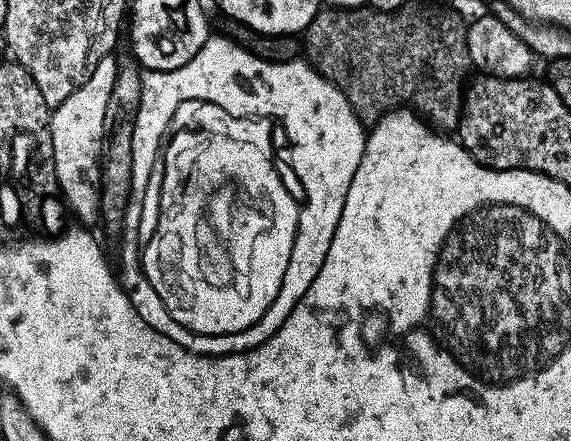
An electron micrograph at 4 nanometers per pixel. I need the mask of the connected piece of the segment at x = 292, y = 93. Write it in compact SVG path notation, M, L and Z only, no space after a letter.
M211 36L188 64L147 73L146 85L140 92L136 128L132 132L132 164L135 168L152 165L157 156L159 159L164 142L162 136L170 130L172 112L176 112L184 100L220 104L224 112L239 116L263 114L266 118L279 118L290 141L290 166L306 193L306 206L304 202L298 211L298 231L292 252L285 255L286 267L280 270L280 288L274 290L274 298L266 302L266 310L262 310L254 322L238 326L238 330L206 332L202 343L205 353L215 356L223 352L243 354L245 350L261 346L277 332L300 296L308 292L308 284L316 280L316 272L320 272L328 256L332 236L336 236L336 224L340 224L340 212L344 212L344 200L348 200L352 176L356 176L360 156L366 147L367 131L352 104L348 104L344 92L340 92L336 84L328 81L309 62L260 60L231 38Z

